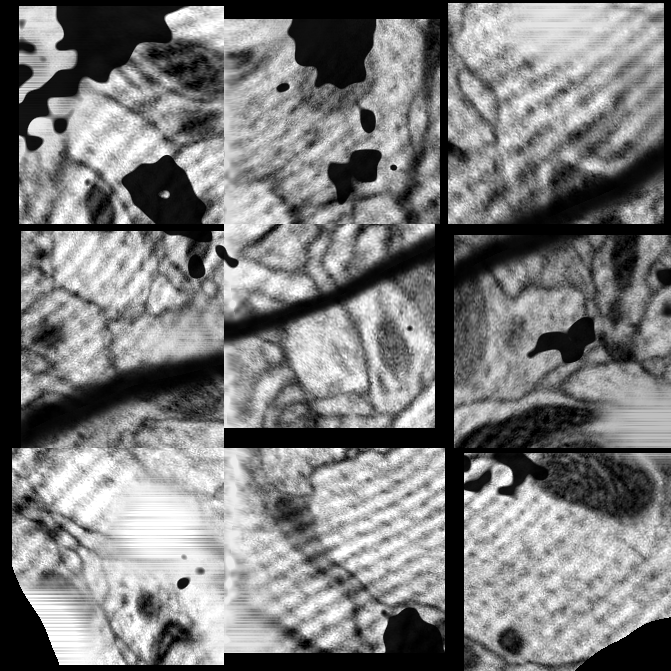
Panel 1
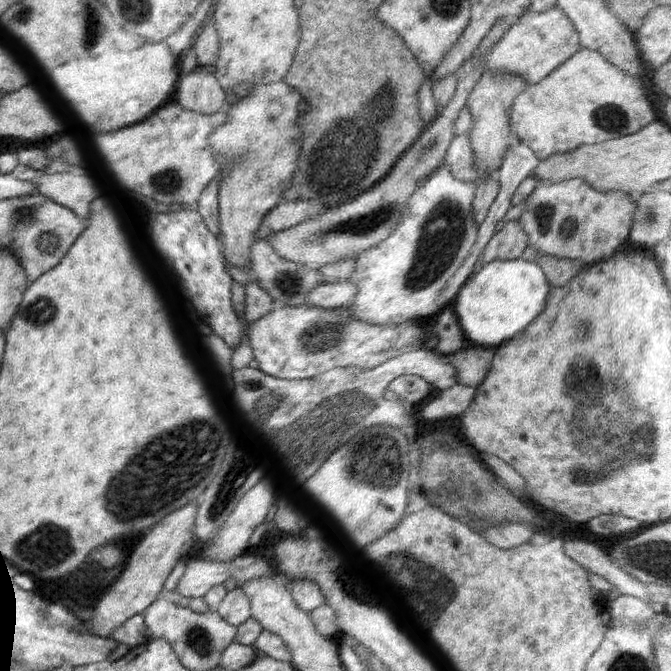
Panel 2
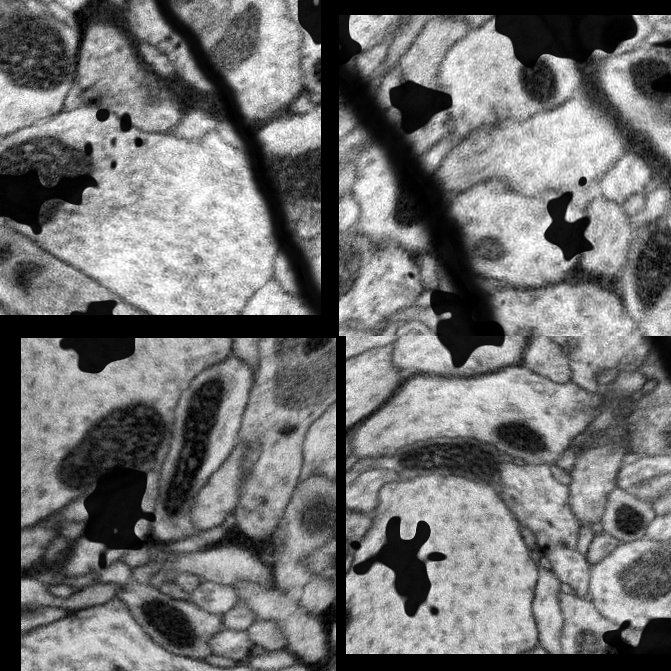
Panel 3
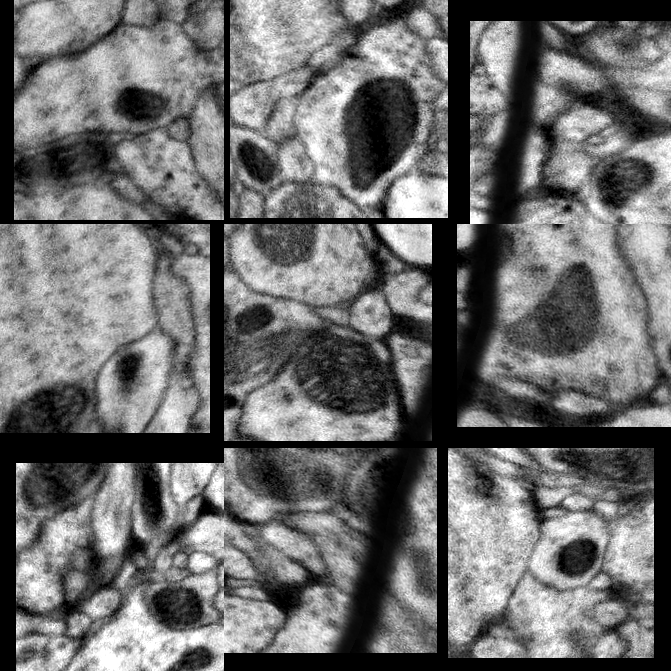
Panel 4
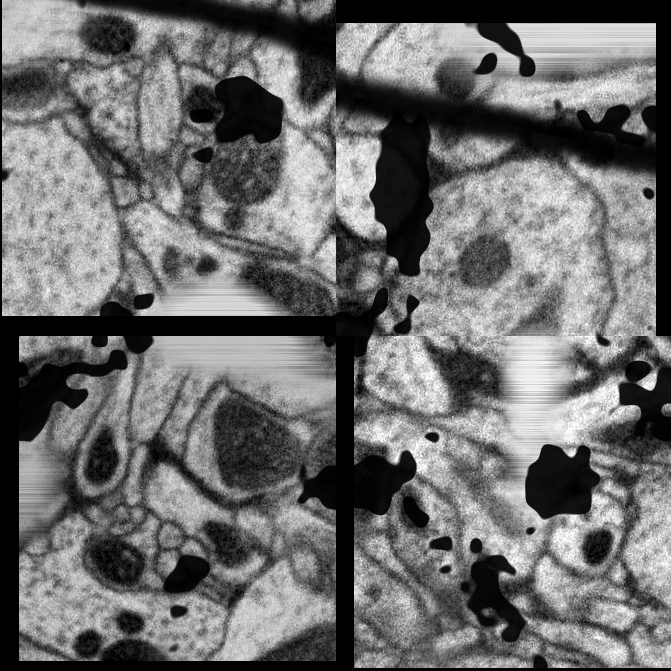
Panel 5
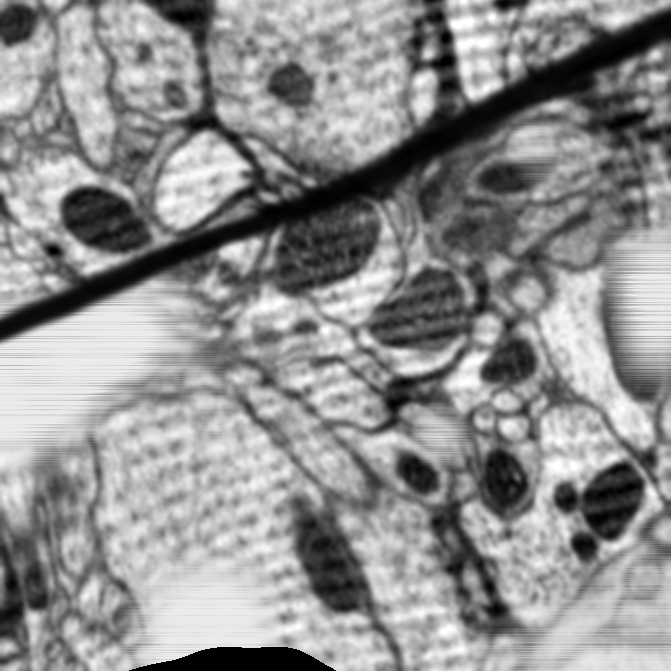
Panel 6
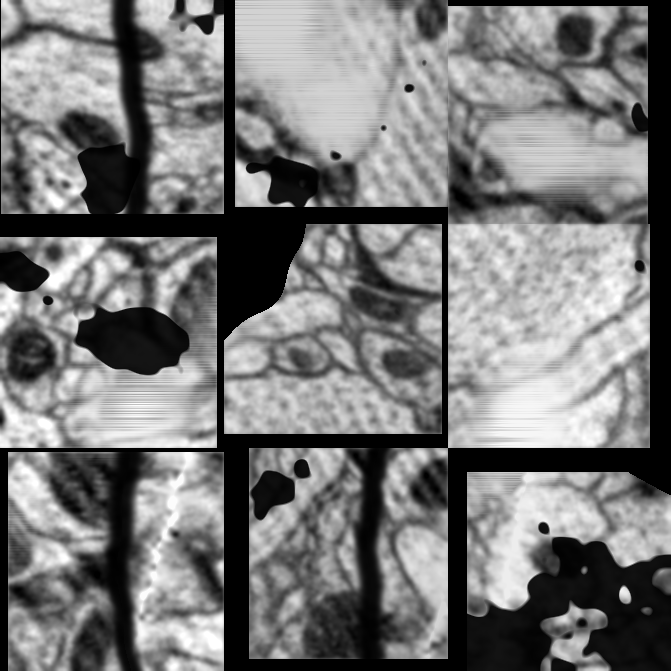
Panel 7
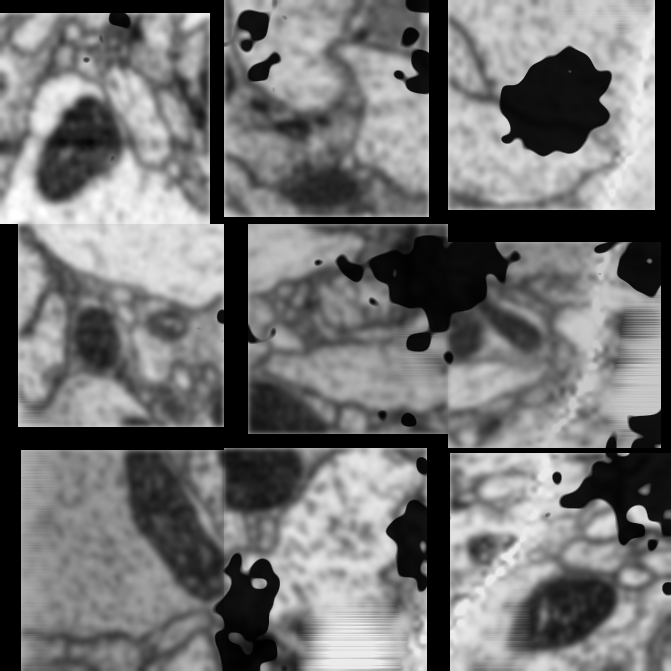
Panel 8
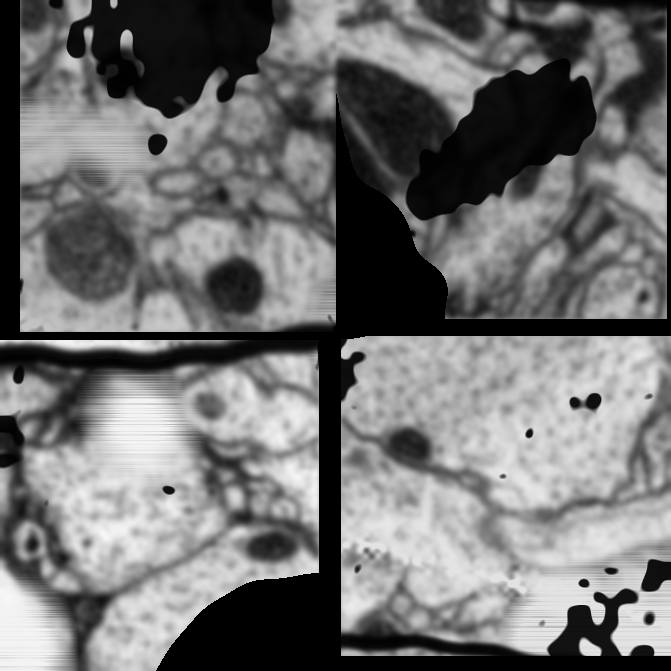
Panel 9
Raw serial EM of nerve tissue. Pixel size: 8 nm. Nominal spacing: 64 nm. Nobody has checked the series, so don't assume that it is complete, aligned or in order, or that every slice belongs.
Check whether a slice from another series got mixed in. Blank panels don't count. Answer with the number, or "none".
8

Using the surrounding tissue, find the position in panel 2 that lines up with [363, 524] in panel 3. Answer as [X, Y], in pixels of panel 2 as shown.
[81, 224]

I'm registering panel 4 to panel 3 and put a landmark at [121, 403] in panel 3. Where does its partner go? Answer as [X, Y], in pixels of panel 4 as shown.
[43, 383]

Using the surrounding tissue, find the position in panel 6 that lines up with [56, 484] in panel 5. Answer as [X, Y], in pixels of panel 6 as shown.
[425, 531]

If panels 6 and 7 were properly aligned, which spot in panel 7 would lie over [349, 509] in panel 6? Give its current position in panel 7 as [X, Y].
[455, 411]

